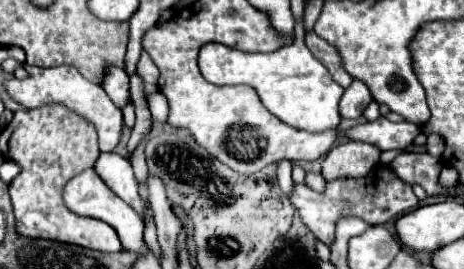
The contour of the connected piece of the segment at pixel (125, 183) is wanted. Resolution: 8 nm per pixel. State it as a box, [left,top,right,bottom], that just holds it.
[95,152,147,222]

